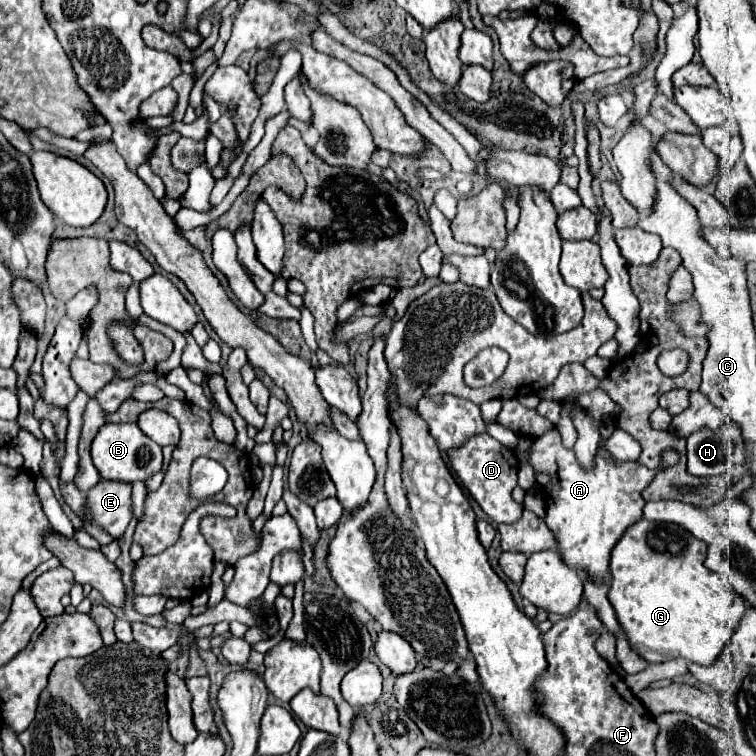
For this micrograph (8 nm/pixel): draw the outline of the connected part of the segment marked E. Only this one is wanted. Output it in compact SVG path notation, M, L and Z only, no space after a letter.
M99 480L89 490L87 516L91 522L105 528L113 538L121 538L133 518L131 484Z

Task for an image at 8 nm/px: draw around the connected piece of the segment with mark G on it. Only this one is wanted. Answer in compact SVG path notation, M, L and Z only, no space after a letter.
M639 520L623 538L615 544L611 552L611 590L609 602L615 608L617 620L627 634L631 648L647 662L665 662L673 658L685 658L701 666L709 666L729 645L739 620L746 609L745 600L729 586L725 586L719 574L705 568L707 544L697 540L689 530L671 522L649 522Z

